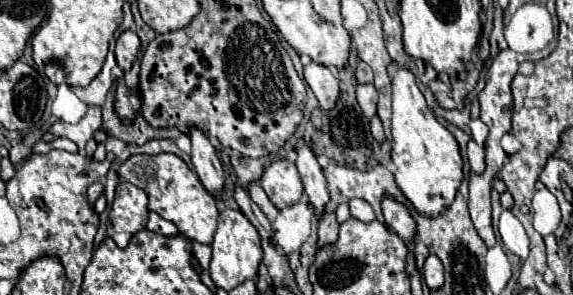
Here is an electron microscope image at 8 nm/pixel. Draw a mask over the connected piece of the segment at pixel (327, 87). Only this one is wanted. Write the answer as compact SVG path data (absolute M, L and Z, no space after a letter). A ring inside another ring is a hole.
M311 61L309 65L303 67L303 77L305 77L307 85L311 87L311 91L315 93L315 97L319 99L319 105L327 111L333 109L337 103L337 97L339 97L337 75L329 67Z

